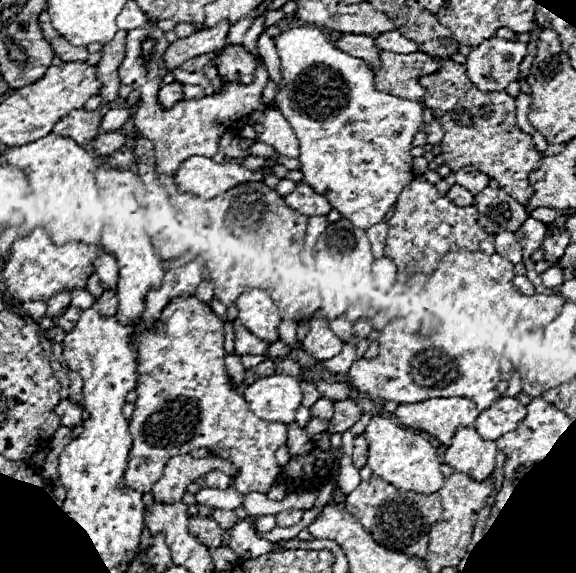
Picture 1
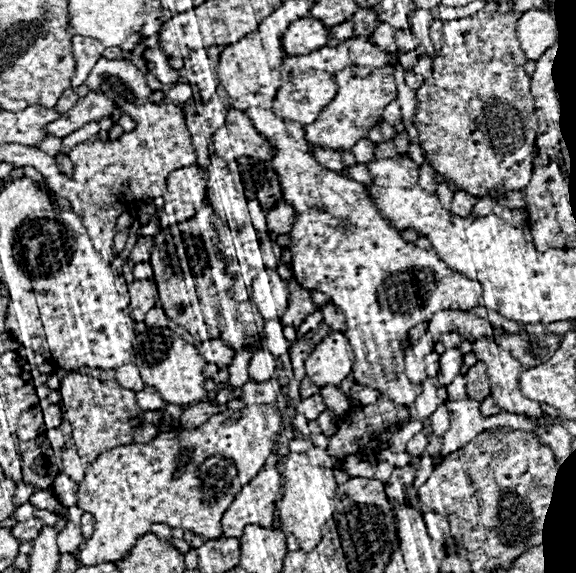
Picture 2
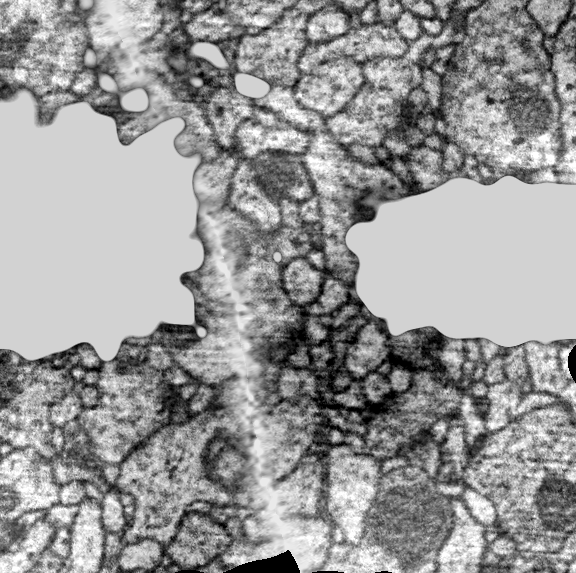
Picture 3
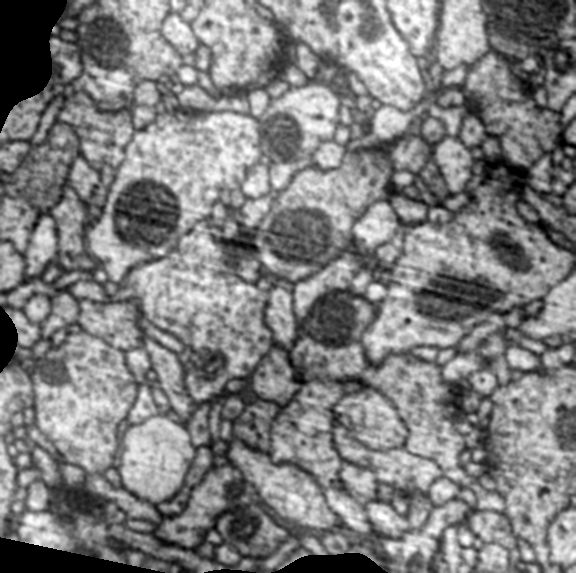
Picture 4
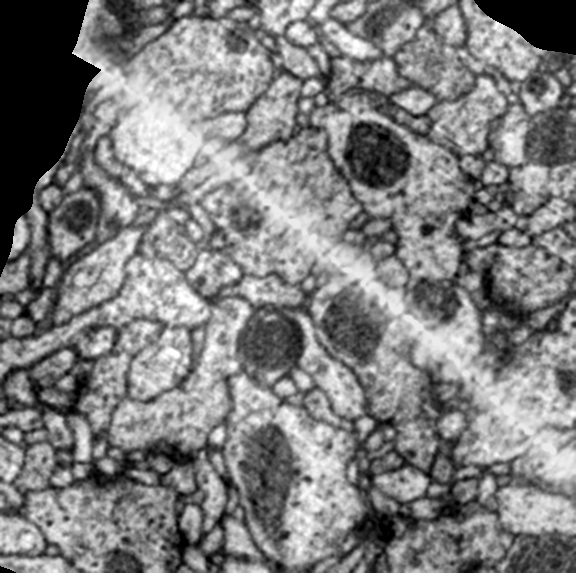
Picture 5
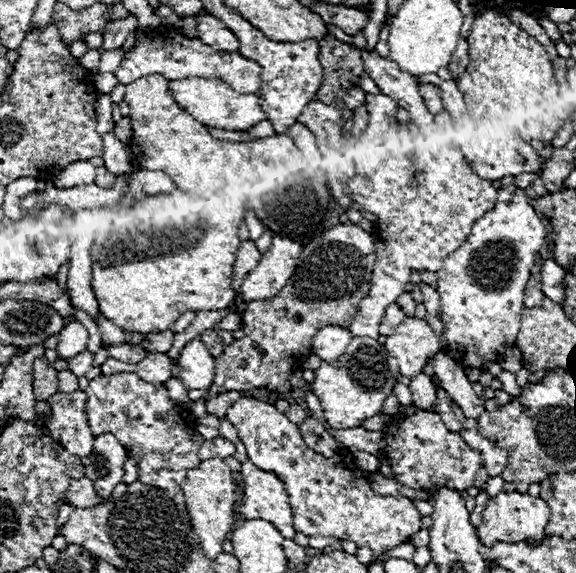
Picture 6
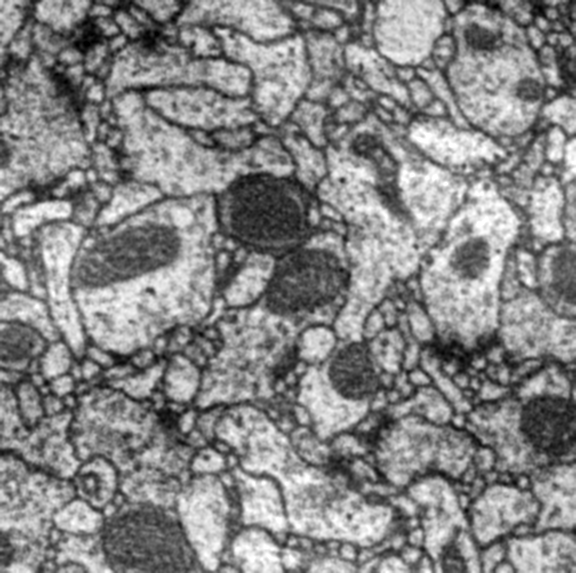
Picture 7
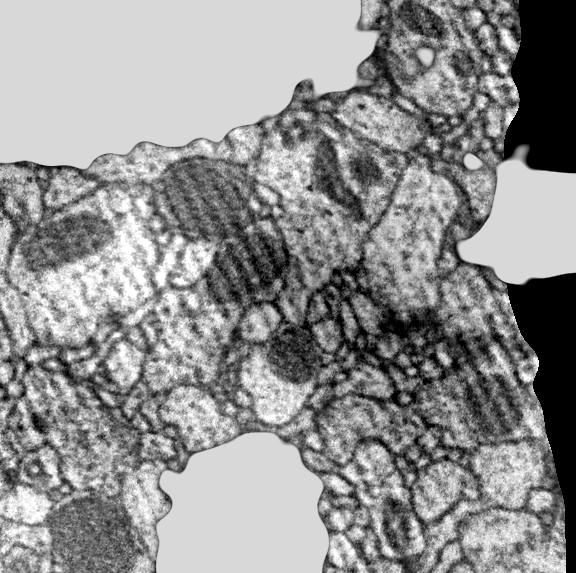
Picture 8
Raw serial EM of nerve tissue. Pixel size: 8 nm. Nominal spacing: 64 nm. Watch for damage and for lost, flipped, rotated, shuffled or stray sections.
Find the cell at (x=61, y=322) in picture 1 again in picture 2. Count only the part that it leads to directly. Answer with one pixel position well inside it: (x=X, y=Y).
(x=387, y=150)

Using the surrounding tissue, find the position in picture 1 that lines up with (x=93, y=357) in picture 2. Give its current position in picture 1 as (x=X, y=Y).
(x=382, y=195)

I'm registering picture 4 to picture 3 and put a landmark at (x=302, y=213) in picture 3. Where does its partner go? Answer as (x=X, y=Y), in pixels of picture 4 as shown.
(x=366, y=289)

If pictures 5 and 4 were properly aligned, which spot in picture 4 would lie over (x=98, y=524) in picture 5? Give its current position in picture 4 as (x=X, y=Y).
(x=540, y=456)

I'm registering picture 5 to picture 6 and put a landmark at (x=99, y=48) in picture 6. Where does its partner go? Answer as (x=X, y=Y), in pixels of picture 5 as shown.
(x=72, y=462)

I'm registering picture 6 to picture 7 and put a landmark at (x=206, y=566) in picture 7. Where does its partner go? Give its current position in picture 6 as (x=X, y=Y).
(x=210, y=554)

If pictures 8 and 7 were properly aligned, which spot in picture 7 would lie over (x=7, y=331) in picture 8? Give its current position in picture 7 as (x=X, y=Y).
(x=65, y=345)

